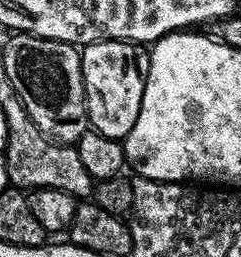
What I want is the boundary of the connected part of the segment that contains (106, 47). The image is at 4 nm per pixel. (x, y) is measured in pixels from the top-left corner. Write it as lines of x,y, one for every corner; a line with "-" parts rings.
104,39
101,43
86,44
81,58
90,126
105,133
105,137
126,139
129,129
133,129
137,122
137,113
141,113
141,97
145,89
145,75
141,69
147,66
148,52
137,43

